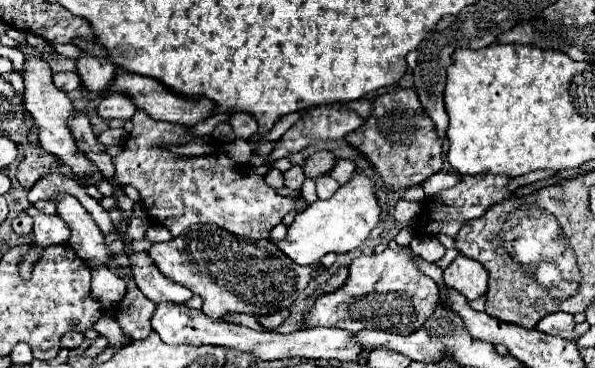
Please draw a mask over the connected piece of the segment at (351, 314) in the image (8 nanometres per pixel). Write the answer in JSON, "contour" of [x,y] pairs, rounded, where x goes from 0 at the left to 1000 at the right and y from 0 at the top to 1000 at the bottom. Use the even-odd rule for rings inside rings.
{"contour":[[[645,679],[642,690],[602,696],[585,723],[578,777],[561,793],[541,799],[511,848],[508,891],[548,886],[575,891],[585,902],[602,897],[645,897],[659,908],[689,908],[709,891],[713,870],[729,853],[736,826],[736,777],[726,755],[713,750],[682,685]]]}

